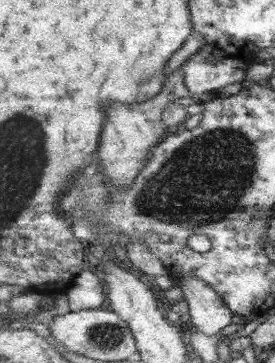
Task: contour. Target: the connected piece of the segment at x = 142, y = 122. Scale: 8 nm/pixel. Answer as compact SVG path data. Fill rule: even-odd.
M181 67L171 71L165 80L163 88L158 95L145 102L135 104L111 103L106 109L107 122L103 126L102 138L98 146L100 164L104 174L114 185L118 187L130 187L139 171L145 166L147 159L150 159L152 152L159 143L162 143L170 130L163 121L163 112L175 100L175 98L192 98L194 102L201 105L215 99L215 93L194 94L184 81L184 74Z

